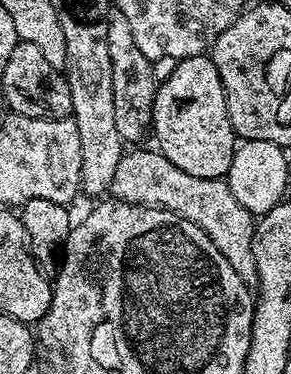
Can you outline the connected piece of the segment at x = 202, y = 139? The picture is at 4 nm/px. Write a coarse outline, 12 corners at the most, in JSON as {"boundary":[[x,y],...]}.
{"boundary":[[207,54],[157,86],[158,150],[190,177],[224,179],[238,140]]}

